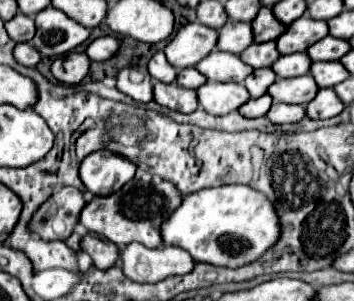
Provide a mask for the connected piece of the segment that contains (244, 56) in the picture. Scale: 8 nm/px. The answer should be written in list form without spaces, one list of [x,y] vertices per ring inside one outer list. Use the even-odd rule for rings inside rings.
[[[263,42],[263,44],[251,44],[241,52],[241,60],[249,64],[251,68],[267,68],[279,58],[279,52],[275,48],[275,42]]]

